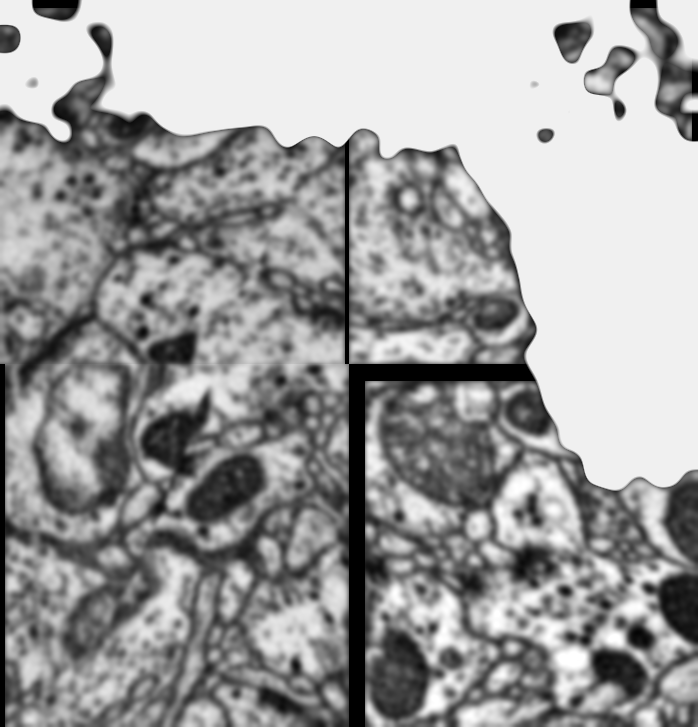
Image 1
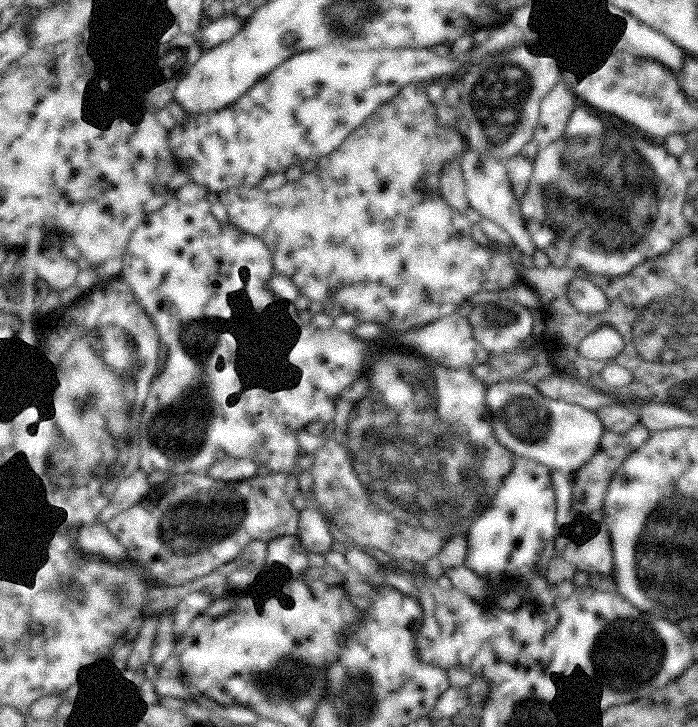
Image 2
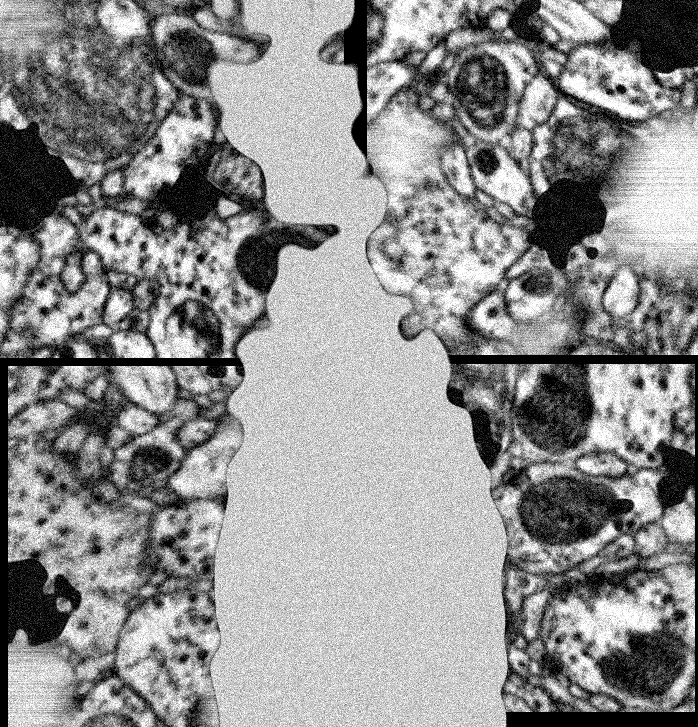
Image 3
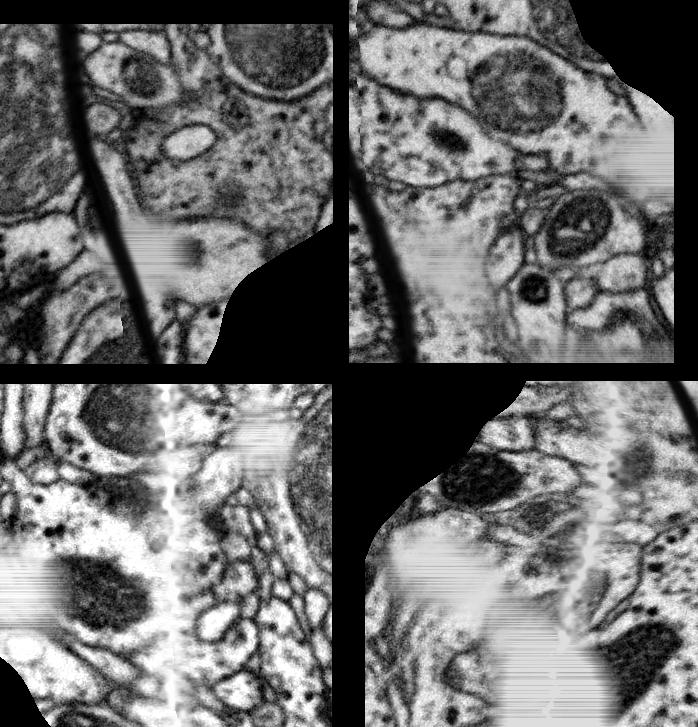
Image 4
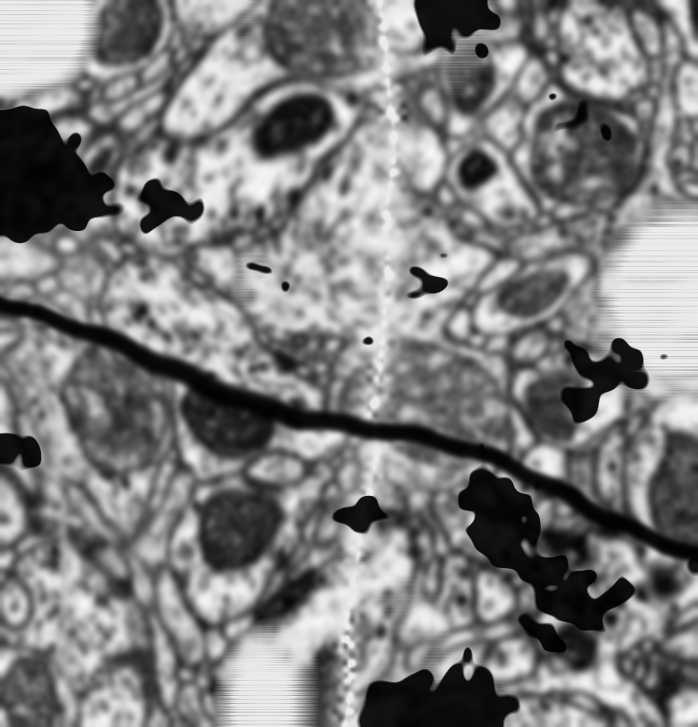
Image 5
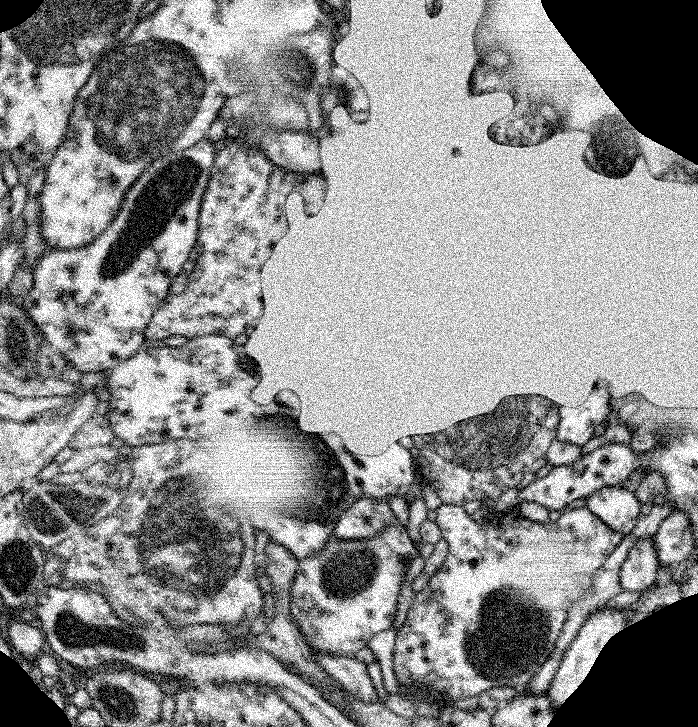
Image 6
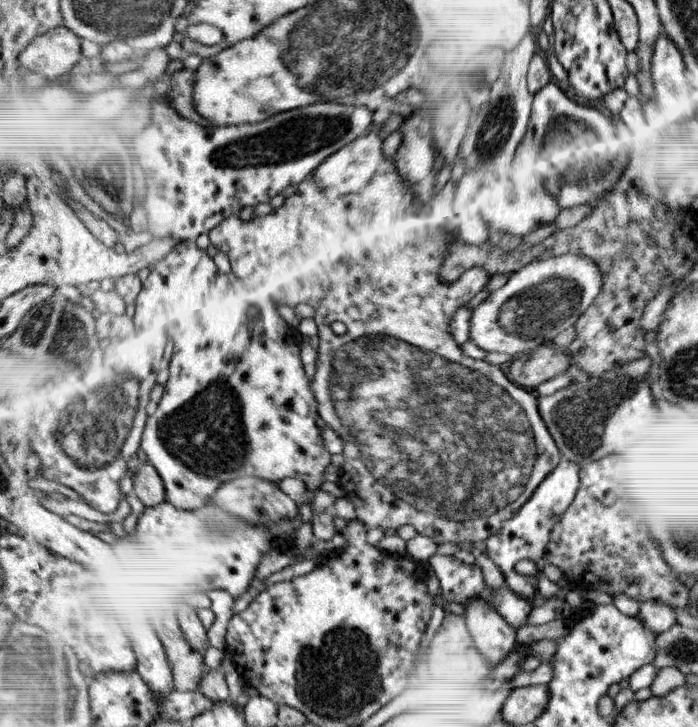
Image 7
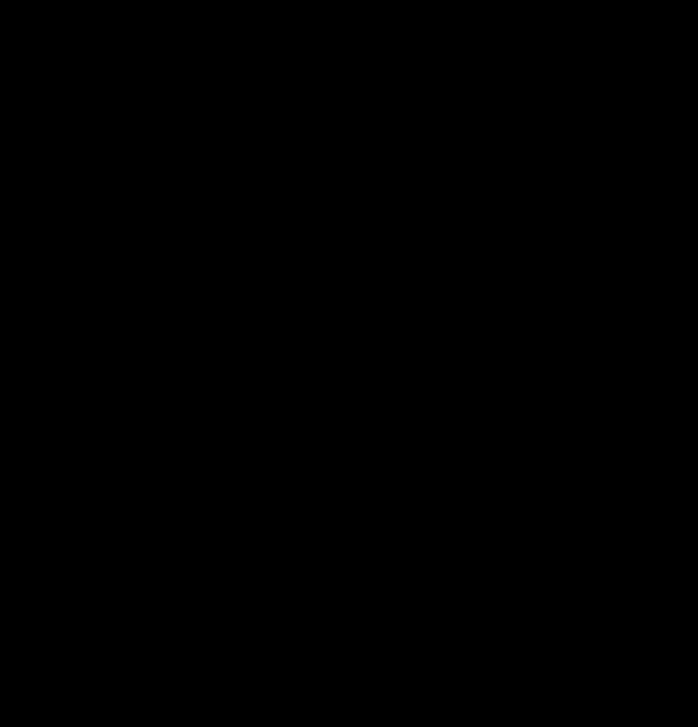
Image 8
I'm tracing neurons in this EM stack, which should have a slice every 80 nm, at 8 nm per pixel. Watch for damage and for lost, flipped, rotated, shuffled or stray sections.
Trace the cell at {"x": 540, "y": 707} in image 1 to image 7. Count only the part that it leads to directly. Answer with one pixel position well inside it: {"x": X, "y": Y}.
{"x": 527, "y": 705}

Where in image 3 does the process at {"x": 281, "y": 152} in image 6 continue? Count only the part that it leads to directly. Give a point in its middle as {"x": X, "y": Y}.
{"x": 455, "y": 161}

